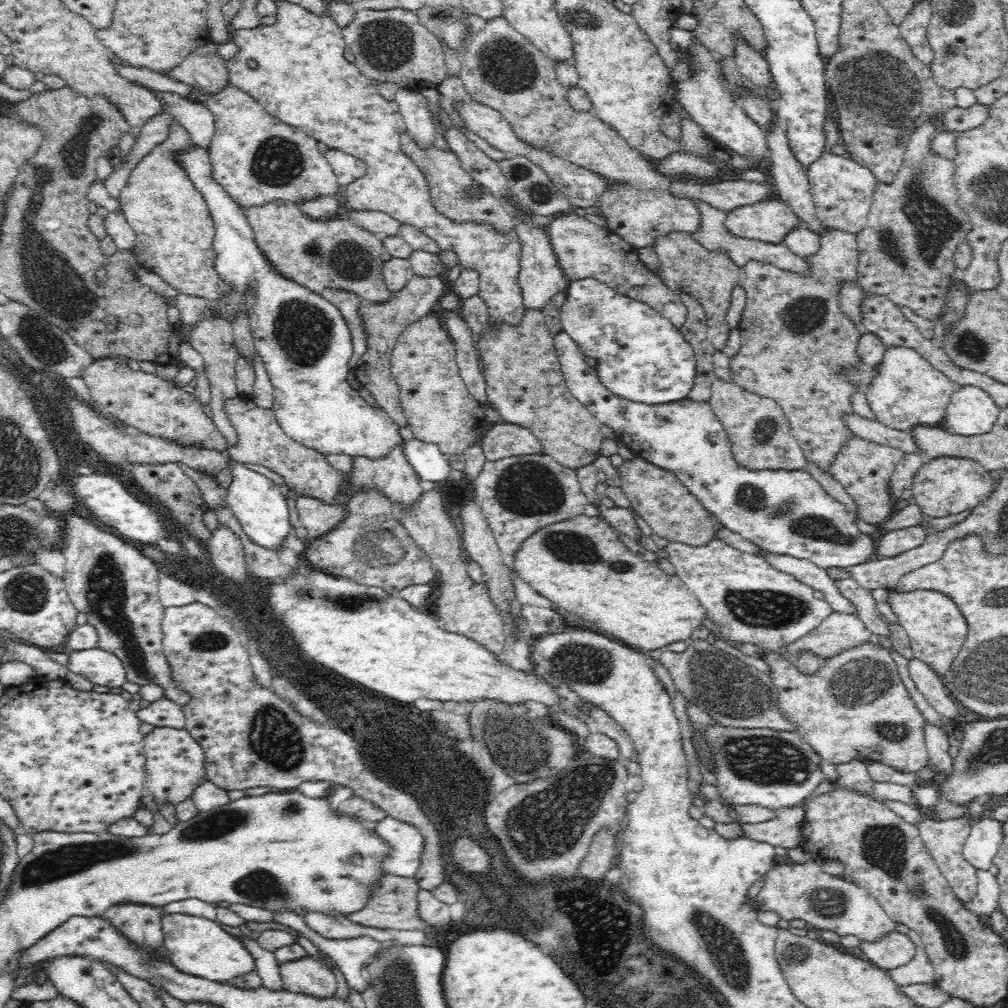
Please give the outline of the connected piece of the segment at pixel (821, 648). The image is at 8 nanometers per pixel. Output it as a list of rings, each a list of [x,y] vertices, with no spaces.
[[[834,610],[799,639],[788,641],[777,651],[774,649],[773,653],[794,661],[802,654],[825,661],[834,654],[842,653],[842,650],[868,642],[870,635],[871,632],[858,616]]]

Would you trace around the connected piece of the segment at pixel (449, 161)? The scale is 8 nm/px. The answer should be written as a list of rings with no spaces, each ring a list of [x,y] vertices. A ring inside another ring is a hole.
[[[406,128],[398,133],[400,147],[410,155],[416,165],[421,167],[431,190],[433,203],[439,211],[449,216],[450,219],[458,219],[458,222],[486,223],[494,225],[498,230],[505,231],[514,229],[517,220],[511,216],[504,202],[472,179],[472,176],[462,166],[460,157],[452,149],[438,148],[436,143],[428,143],[422,147],[422,143],[418,143],[418,138],[414,137]]]

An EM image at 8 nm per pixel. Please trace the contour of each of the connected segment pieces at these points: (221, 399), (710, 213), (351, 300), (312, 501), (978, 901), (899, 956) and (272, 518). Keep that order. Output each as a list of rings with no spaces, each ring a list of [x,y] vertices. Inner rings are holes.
[[[205,319],[188,327],[188,339],[186,340],[200,353],[202,360],[205,362],[205,374],[208,382],[210,382],[210,400],[208,400],[208,406],[212,410],[210,418],[215,431],[220,434],[225,440],[225,444],[230,447],[236,444],[237,436],[234,427],[225,413],[224,404],[227,399],[239,395],[236,388],[235,373],[238,356],[237,352],[233,349],[233,338],[231,338],[233,331],[232,322],[228,323],[224,319],[217,319],[216,321],[206,321]]]
[[[690,197],[688,200],[690,200],[690,203],[692,203],[692,205],[696,207],[696,211],[698,211],[697,229],[688,233],[690,234],[690,239],[692,239],[694,243],[700,245],[704,251],[728,255],[728,259],[736,266],[743,265],[748,259],[754,259],[768,262],[782,269],[798,273],[807,269],[807,264],[803,264],[802,258],[796,256],[796,254],[792,253],[781,243],[769,244],[768,242],[762,242],[760,240],[736,237],[734,234],[727,232],[722,226],[722,220],[724,220],[724,216],[726,216],[724,211],[720,208],[715,208],[706,202],[702,202],[702,200],[697,200],[697,198],[694,197]]]
[[[325,288],[317,293],[320,298],[327,300],[331,306],[336,308],[336,311],[342,315],[344,323],[346,323],[349,340],[352,340],[351,350],[354,358],[350,360],[350,364],[353,367],[352,370],[354,370],[356,366],[362,364],[364,352],[368,350],[368,348],[366,348],[366,342],[364,342],[363,339],[365,336],[363,336],[363,330],[361,329],[360,317],[358,317],[358,313],[356,313],[357,304],[363,299],[351,292],[338,289]]]
[[[310,495],[296,496],[293,500],[292,508],[310,538],[324,534],[345,515],[341,506],[328,504]]]
[[[994,869],[976,871],[976,892],[970,902],[964,905],[976,916],[992,914],[998,909],[997,898],[1000,892]]]
[[[904,929],[885,934],[878,942],[861,942],[859,948],[871,963],[884,970],[904,964],[916,954],[916,946]]]
[[[226,450],[220,451],[226,455],[226,467],[232,470],[232,482],[226,489],[226,504],[246,538],[268,550],[282,550],[282,542],[293,529],[290,525],[289,510],[286,496],[271,479],[258,472],[245,468],[241,462],[232,459]]]

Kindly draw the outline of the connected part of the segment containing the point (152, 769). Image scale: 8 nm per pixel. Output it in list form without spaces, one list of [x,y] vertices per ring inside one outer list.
[[[158,726],[144,735],[143,743],[145,744],[146,799],[154,799],[159,804],[171,802],[172,805],[192,800],[194,788],[207,780],[203,774],[203,766],[201,766],[203,758],[197,742],[186,733],[185,729]]]

